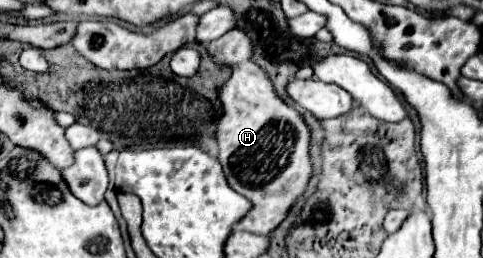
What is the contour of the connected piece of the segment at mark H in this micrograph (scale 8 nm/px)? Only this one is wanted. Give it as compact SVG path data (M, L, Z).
M233 29L211 41L207 51L217 63L233 65L231 79L219 89L223 115L217 121L217 143L219 163L223 165L229 185L253 203L253 209L237 223L237 229L269 235L289 215L313 175L309 161L311 129L303 115L285 105L277 95L271 77L249 59L253 47L243 29Z

